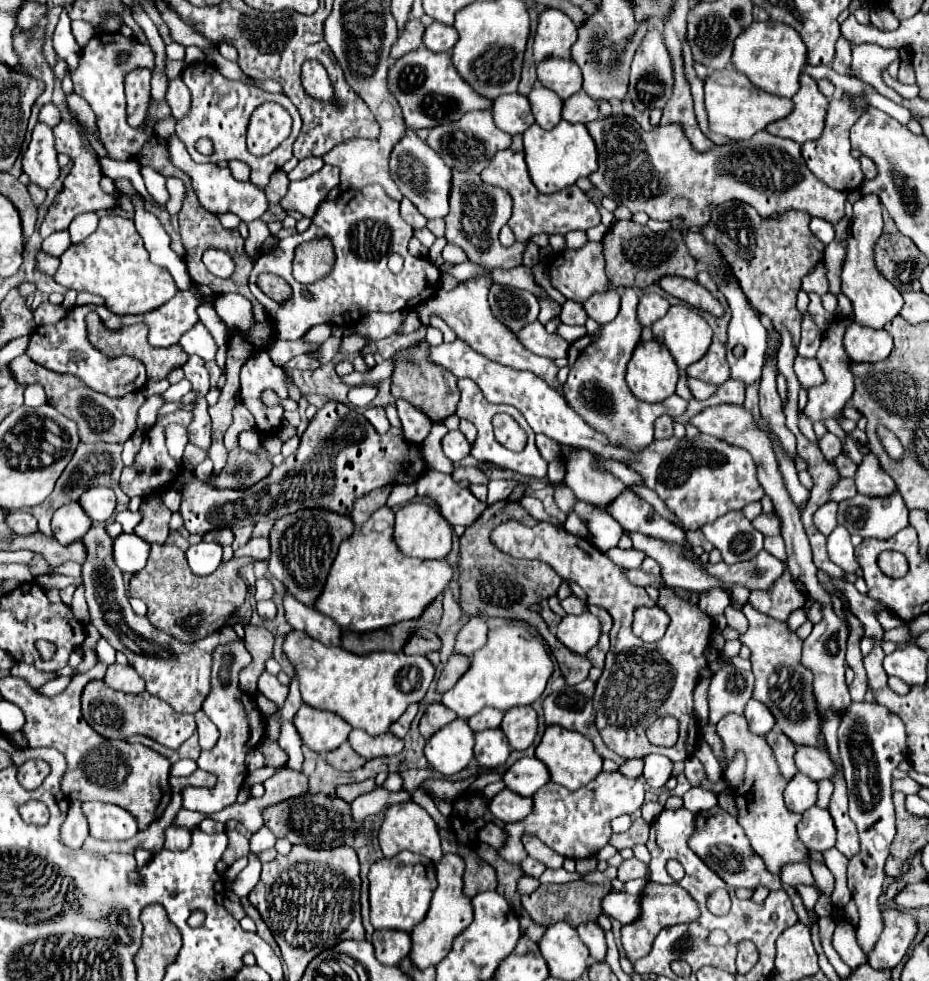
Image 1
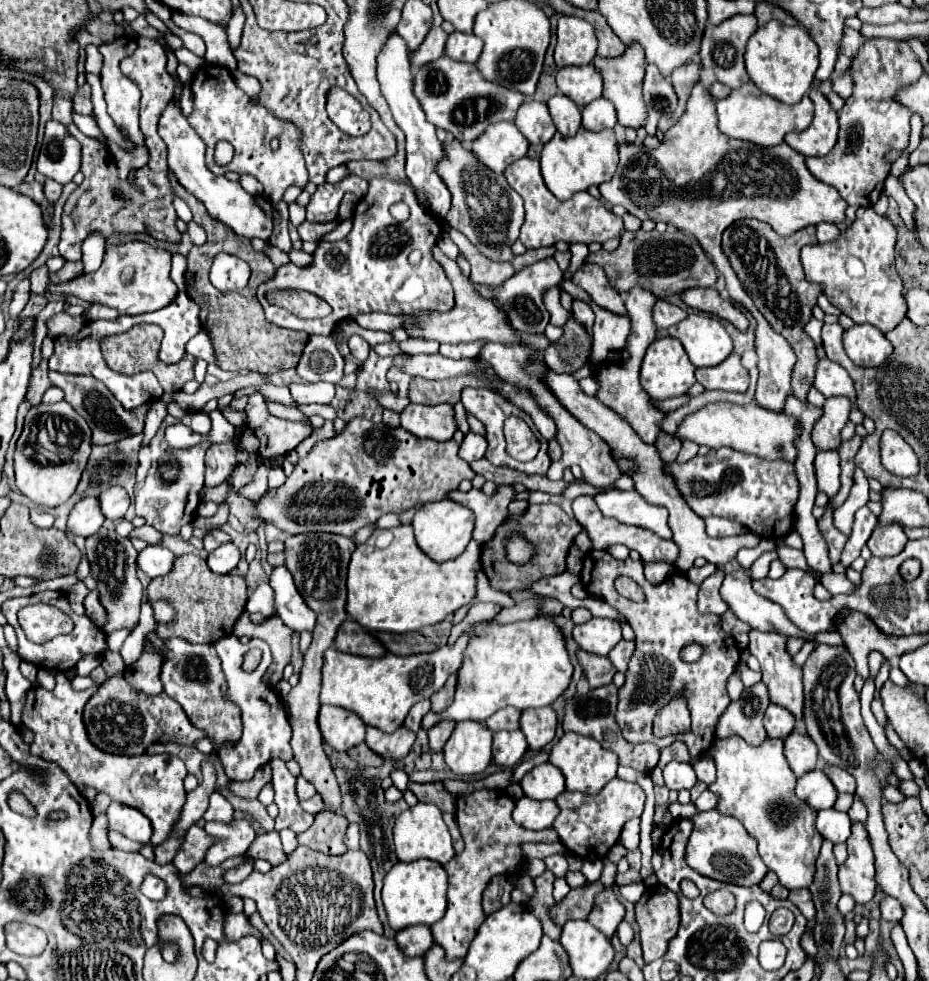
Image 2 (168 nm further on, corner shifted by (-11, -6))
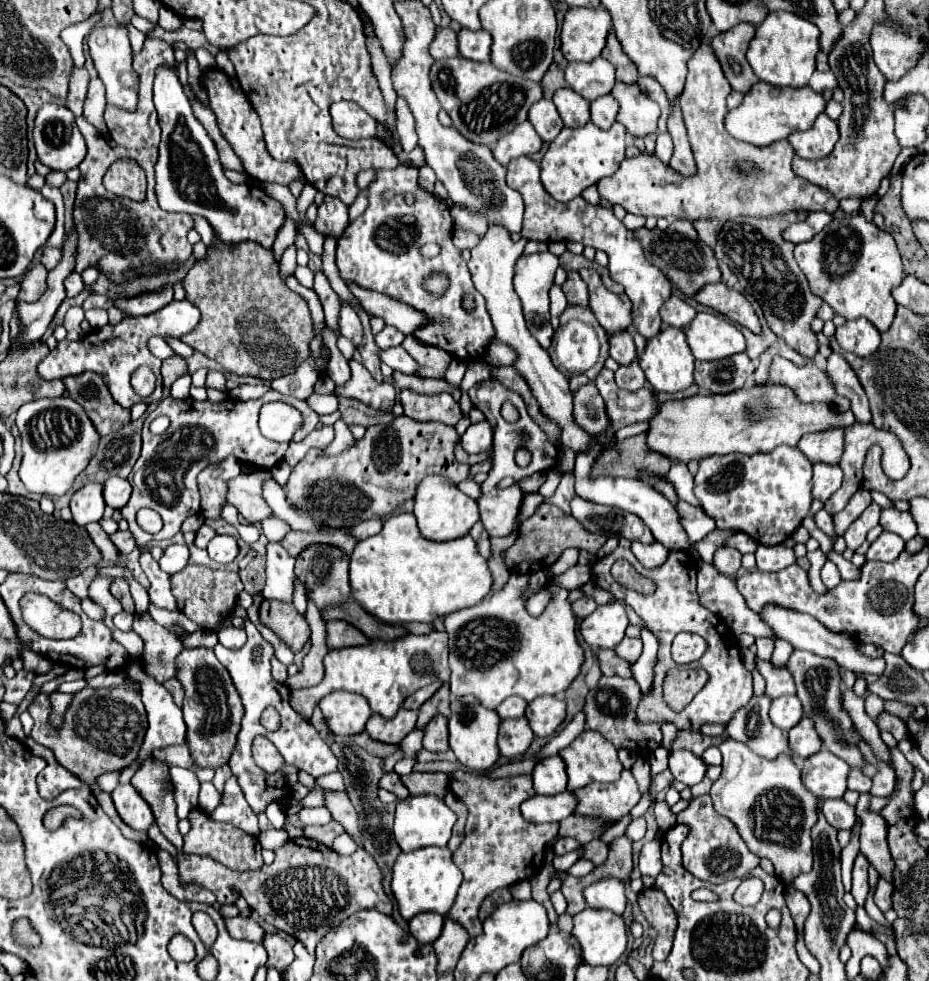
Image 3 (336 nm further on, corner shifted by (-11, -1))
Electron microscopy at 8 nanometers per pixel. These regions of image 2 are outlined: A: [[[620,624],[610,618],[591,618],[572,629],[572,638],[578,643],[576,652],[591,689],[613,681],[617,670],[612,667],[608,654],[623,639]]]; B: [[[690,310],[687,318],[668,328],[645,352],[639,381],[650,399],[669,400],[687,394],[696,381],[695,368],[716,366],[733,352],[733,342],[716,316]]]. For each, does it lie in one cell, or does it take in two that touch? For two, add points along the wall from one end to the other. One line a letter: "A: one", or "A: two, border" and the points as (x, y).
A: two, border (579, 649), (593, 653), (607, 657)
B: two, border (665, 334), (669, 334), (679, 341), (687, 358), (695, 367)

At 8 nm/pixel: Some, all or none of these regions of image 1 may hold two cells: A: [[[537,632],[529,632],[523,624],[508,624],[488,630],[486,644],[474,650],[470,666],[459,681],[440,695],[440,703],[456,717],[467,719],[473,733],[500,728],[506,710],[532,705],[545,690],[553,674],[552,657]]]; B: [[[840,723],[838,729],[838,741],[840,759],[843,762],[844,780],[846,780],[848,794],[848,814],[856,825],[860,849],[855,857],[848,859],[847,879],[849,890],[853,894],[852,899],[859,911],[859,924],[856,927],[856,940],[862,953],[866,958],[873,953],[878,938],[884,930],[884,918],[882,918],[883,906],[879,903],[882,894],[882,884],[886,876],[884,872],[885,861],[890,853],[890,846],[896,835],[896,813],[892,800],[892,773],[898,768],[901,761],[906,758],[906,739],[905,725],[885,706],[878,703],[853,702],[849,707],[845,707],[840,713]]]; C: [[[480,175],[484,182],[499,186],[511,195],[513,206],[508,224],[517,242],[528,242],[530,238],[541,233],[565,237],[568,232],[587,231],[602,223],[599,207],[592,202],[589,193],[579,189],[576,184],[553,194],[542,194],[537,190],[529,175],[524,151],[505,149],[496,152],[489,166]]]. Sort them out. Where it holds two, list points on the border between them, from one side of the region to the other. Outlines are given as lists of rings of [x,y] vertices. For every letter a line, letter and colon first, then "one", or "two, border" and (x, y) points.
A: two, border (504, 711), (496, 707), (486, 706), (467, 719)
B: one
C: one

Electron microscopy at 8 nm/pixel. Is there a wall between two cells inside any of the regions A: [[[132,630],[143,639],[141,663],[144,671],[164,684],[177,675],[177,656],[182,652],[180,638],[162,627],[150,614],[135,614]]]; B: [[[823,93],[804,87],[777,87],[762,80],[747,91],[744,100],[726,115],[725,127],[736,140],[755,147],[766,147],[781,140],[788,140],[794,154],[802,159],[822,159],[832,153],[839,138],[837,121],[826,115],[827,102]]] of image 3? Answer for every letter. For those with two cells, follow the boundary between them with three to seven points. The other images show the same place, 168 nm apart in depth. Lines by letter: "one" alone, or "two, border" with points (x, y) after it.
A: one
B: two, border (824, 112), (815, 119), (809, 128), (806, 130), (796, 130), (787, 139)

